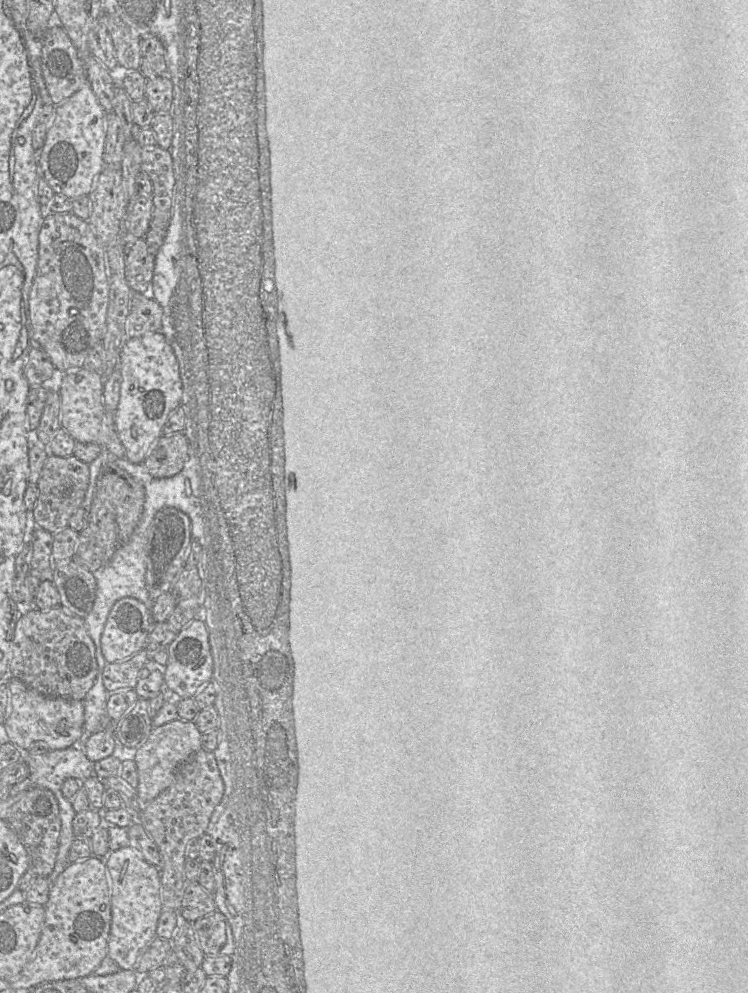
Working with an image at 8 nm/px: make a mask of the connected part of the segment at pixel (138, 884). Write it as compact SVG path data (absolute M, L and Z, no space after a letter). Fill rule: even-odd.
M130 846L110 852L105 864L111 891L108 955L121 969L135 970L143 952L157 937L157 923L163 912L160 869L148 863Z

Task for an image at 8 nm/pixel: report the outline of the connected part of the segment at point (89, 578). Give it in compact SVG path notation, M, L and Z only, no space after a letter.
M76 560L53 565L51 574L60 596L60 606L75 616L85 618L95 600L95 574Z

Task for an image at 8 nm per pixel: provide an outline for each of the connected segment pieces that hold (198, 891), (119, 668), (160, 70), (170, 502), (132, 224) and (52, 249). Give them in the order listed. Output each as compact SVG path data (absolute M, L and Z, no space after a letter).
M187 883L182 895L180 916L194 922L217 911L213 894L199 883Z
M143 649L122 661L107 663L102 673L104 687L109 693L134 690L142 668L150 660L151 655Z
M141 37L141 64L139 71L148 79L169 77L166 51L156 37Z
M193 422L192 436L196 441L196 452L189 447L189 458L186 461L183 469L176 475L168 478L157 478L149 473L149 471L142 464L135 464L129 461L127 458L118 458L105 449L102 449L99 456L93 460L89 466L89 486L85 494L82 506L88 509L96 493L96 481L102 468L120 468L128 473L131 477L142 484L145 491L145 500L143 510L138 521L138 524L131 537L130 545L147 545L148 554L150 555L151 548L151 529L152 521L156 513L163 507L175 507L185 514L187 514L191 520L191 531L193 540L200 542L204 549L207 549L207 541L205 538L202 508L201 508L201 473L200 464L197 457L197 436L195 430L195 424Z
M147 195L130 198L124 220L124 231L133 239L144 239L150 229L153 202Z
M45 212L43 222L38 236L36 274L29 293L28 325L29 332L34 346L43 349L50 357L57 373L67 373L71 370L83 367L87 355L91 349L101 341L105 326L106 314L109 303L109 274L106 263L105 246L99 240L89 221L83 220L74 213L51 213Z

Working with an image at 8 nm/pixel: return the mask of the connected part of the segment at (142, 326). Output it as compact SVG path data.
M134 292L126 320L128 338L141 337L160 332L163 310L156 300L142 293Z

